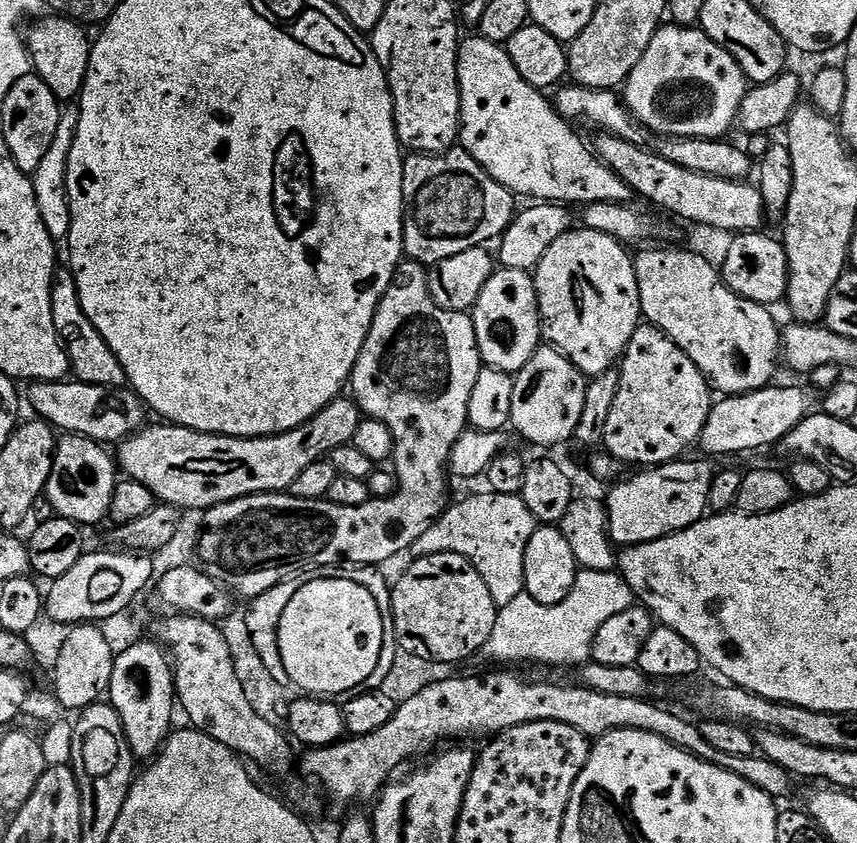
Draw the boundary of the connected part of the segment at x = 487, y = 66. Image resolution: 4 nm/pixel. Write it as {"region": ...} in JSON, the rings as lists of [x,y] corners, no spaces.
{"region":[[[473,34],[472,37],[461,39],[460,49],[458,50],[458,82],[460,83],[460,138],[459,143],[465,152],[475,158],[479,164],[485,168],[488,173],[496,179],[509,192],[517,197],[533,196],[536,200],[561,200],[561,205],[572,206],[568,204],[580,204],[579,206],[587,206],[597,204],[598,202],[610,202],[611,204],[623,204],[629,199],[630,190],[626,186],[626,182],[622,182],[622,178],[618,178],[618,174],[614,174],[614,170],[610,170],[604,165],[599,156],[591,147],[584,145],[584,140],[575,132],[573,125],[565,120],[559,112],[556,111],[553,101],[548,100],[541,89],[530,86],[530,82],[526,82],[526,78],[522,78],[522,74],[518,74],[518,70],[514,70],[514,62],[510,62],[507,47],[490,42],[484,36]]]}

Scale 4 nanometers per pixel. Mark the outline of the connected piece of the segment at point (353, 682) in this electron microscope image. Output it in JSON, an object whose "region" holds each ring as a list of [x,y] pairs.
{"region":[[[359,579],[301,583],[282,614],[278,630],[288,680],[304,691],[301,693],[316,698],[340,698],[363,689],[378,666],[378,654],[382,654],[383,625],[378,602]]]}

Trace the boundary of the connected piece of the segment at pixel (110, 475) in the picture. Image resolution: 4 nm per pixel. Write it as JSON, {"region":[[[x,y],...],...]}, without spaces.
{"region":[[[64,434],[57,439],[56,457],[52,463],[52,473],[48,479],[46,500],[52,503],[52,508],[57,517],[62,520],[73,520],[75,524],[89,526],[96,524],[103,516],[107,517],[111,511],[114,490],[118,483],[118,464],[105,445],[85,436]]]}

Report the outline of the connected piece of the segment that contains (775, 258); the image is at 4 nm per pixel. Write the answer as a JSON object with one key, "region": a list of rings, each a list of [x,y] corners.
{"region":[[[764,230],[741,232],[733,235],[729,240],[732,241],[729,242],[728,249],[724,252],[724,264],[719,265],[725,286],[734,290],[734,294],[738,294],[750,302],[758,302],[765,306],[773,306],[772,304],[778,303],[779,300],[781,303],[788,295],[788,259],[783,243],[777,237],[775,240],[774,237],[767,236]]]}

